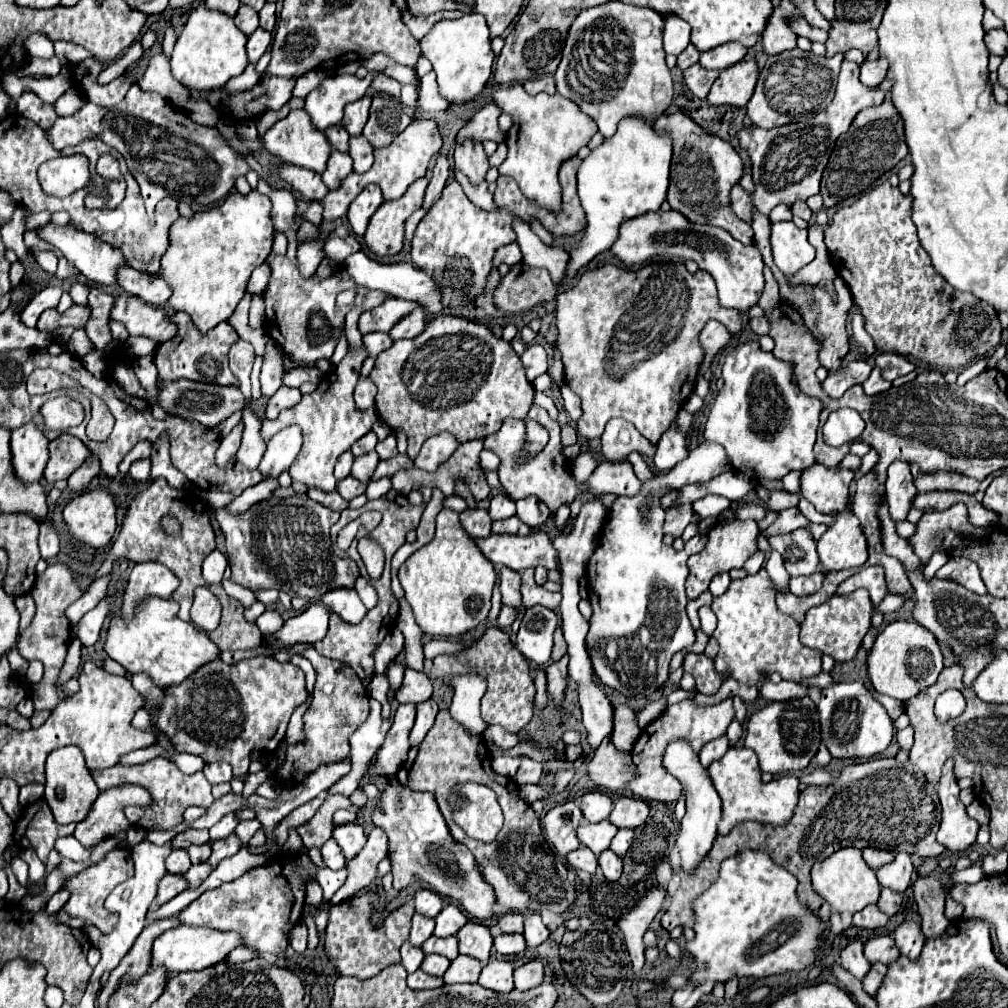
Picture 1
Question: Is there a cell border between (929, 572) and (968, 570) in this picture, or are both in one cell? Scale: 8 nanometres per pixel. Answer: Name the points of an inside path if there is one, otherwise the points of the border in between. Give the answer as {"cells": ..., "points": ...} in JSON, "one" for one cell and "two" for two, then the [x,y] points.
{"cells":"two","points":[[936,576],[938,569],[940,569],[940,567],[943,567],[948,562],[950,556]]}

